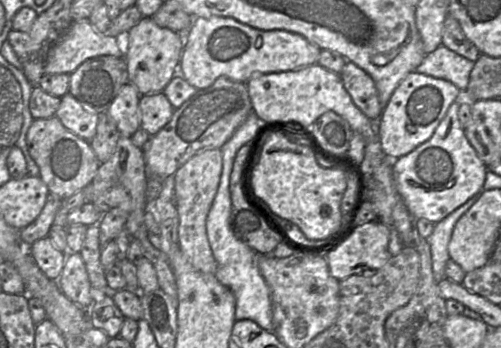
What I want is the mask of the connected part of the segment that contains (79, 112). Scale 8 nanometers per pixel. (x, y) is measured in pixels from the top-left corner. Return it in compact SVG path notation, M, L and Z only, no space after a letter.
M67 92L60 99L55 116L63 126L77 136L91 141L96 134L100 114L85 108L73 95Z

